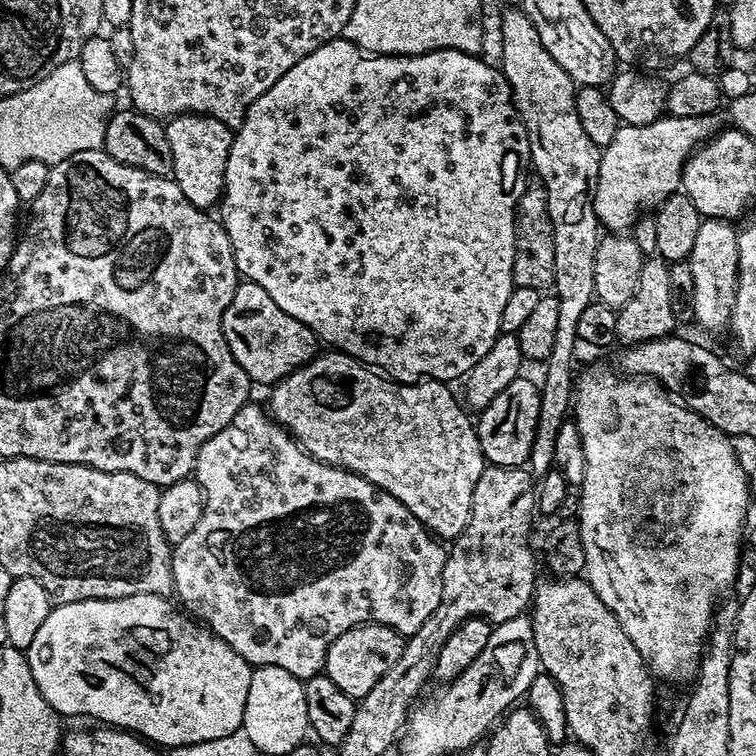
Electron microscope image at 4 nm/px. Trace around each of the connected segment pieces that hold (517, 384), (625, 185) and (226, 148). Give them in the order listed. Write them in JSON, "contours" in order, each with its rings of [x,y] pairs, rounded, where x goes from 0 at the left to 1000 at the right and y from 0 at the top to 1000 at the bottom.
{"contours":[[[[685,500],[648,532],[632,550],[628,562],[630,577],[635,582],[635,594],[642,610],[649,616],[692,619],[701,606],[706,590],[706,574],[712,569],[714,542],[714,508],[710,504]]],[[[956,147],[933,153],[880,151],[872,159],[839,167],[821,164],[817,177],[794,202],[791,246],[783,258],[788,290],[806,308],[835,303],[848,283],[866,278],[892,255],[901,253],[905,221],[927,190],[958,173]]],[[[246,148],[241,153],[226,155],[217,164],[217,171],[225,188],[225,204],[230,209],[226,237],[233,239],[241,257],[246,257],[258,275],[284,276],[296,257],[299,214],[304,209],[308,171],[288,161],[288,156],[262,148]]]]}

